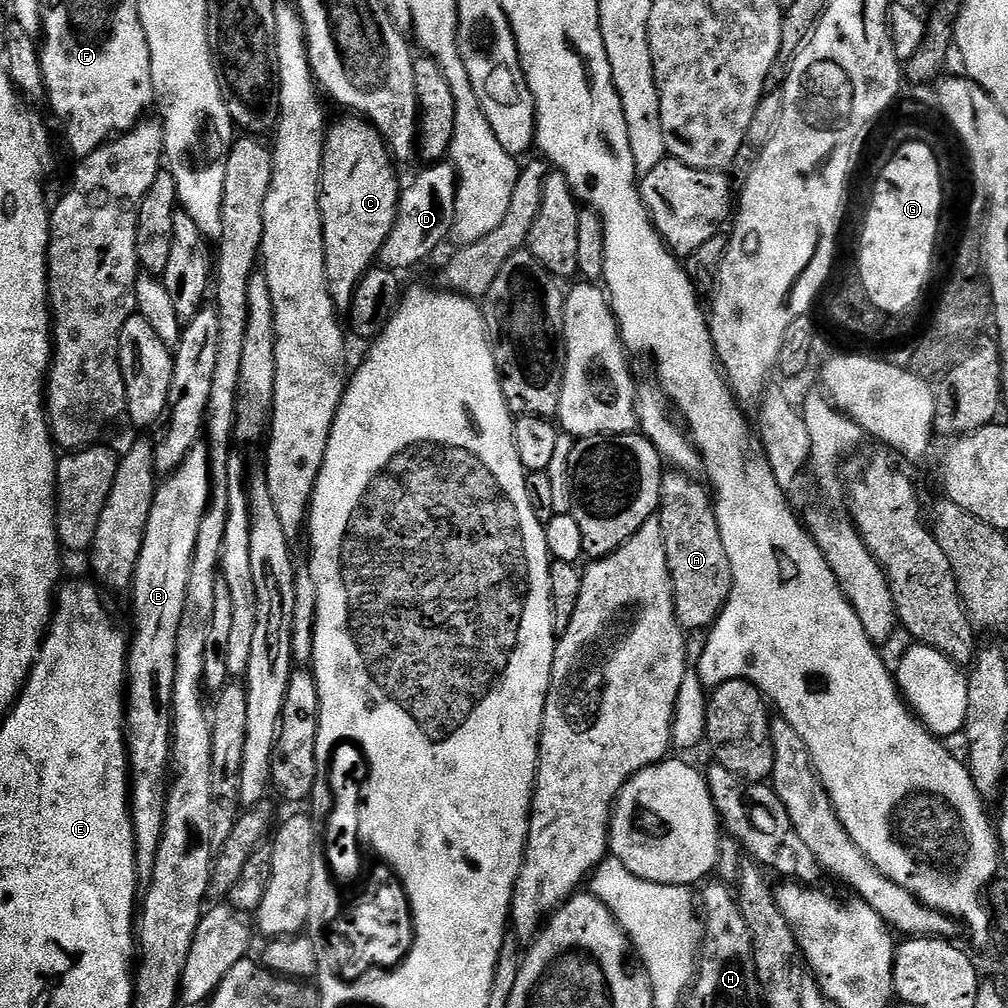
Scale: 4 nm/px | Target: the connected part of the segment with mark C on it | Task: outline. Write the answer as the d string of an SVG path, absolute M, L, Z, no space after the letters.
M345 115L345 120L340 120L336 125L327 129L324 137L324 159L320 162L320 217L322 218L322 238L324 239L324 261L326 262L326 278L328 279L328 289L332 295L337 309L347 310L352 304L352 295L358 286L358 282L362 282L362 278L368 272L369 268L377 263L380 251L382 250L382 242L386 242L386 238L390 234L390 230L396 221L396 205L400 203L400 193L402 184L396 181L396 172L392 169L394 165L394 157L388 151L388 145L385 144L380 136L379 130L367 120L355 115Z

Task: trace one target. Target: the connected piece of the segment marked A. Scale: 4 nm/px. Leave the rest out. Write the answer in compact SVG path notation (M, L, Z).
M679 470L665 471L660 487L658 519L666 546L666 566L672 579L676 617L680 627L689 633L699 628L711 629L732 589L730 558L726 558L726 546L722 546L714 500L709 489L705 485L704 488L696 478Z

